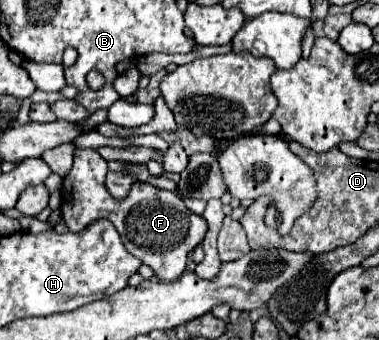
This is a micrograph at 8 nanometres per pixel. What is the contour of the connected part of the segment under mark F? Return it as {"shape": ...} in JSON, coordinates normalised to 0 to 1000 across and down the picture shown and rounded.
{"shape":[[[211,438],[211,444],[201,444],[195,491],[190,491],[190,503],[185,503],[185,509],[169,521],[169,532],[164,532],[164,603],[158,603],[158,626],[164,626],[164,644],[169,644],[169,656],[179,662],[179,674],[195,679],[195,685],[206,685],[206,679],[216,679],[227,662],[237,662],[243,650],[280,638],[280,644],[290,644],[290,650],[301,656],[301,668],[311,674],[327,726],[332,726],[354,756],[364,756],[380,779],[401,785],[406,803],[412,803],[412,815],[417,815],[422,826],[459,826],[459,821],[470,821],[470,815],[485,803],[485,791],[491,791],[496,744],[512,738],[512,732],[538,709],[538,697],[544,697],[544,679],[549,679],[544,644],[538,644],[533,632],[507,626],[470,579],[443,585],[443,579],[433,574],[438,562],[412,556],[412,550],[385,544],[385,538],[359,538],[359,544],[348,544],[338,579],[327,579],[327,585],[301,585],[301,579],[285,568],[280,538],[274,538],[280,509],[285,509],[285,479],[280,479],[248,438]]]}

